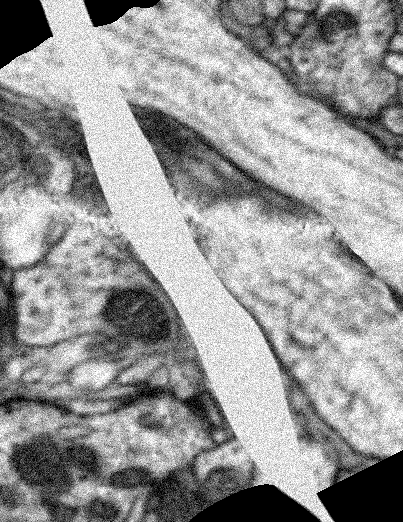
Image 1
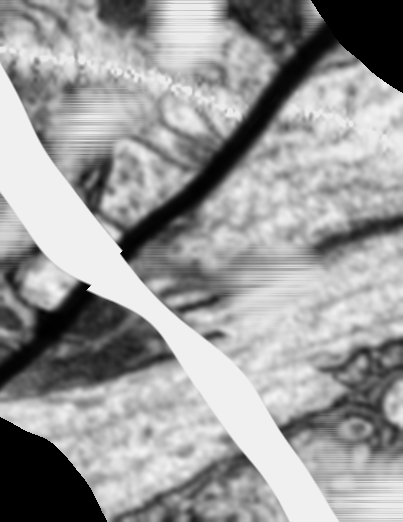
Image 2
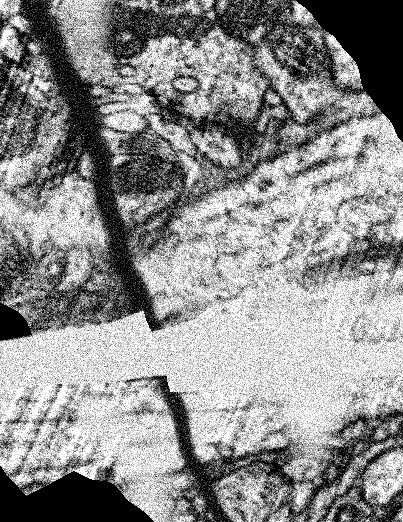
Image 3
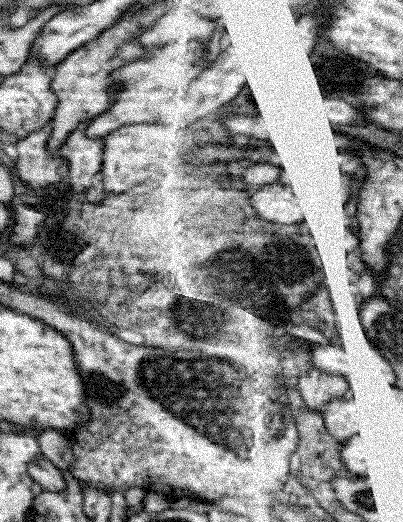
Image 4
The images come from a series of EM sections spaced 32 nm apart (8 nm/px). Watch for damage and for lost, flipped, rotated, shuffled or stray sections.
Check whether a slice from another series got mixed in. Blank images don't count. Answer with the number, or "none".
4

